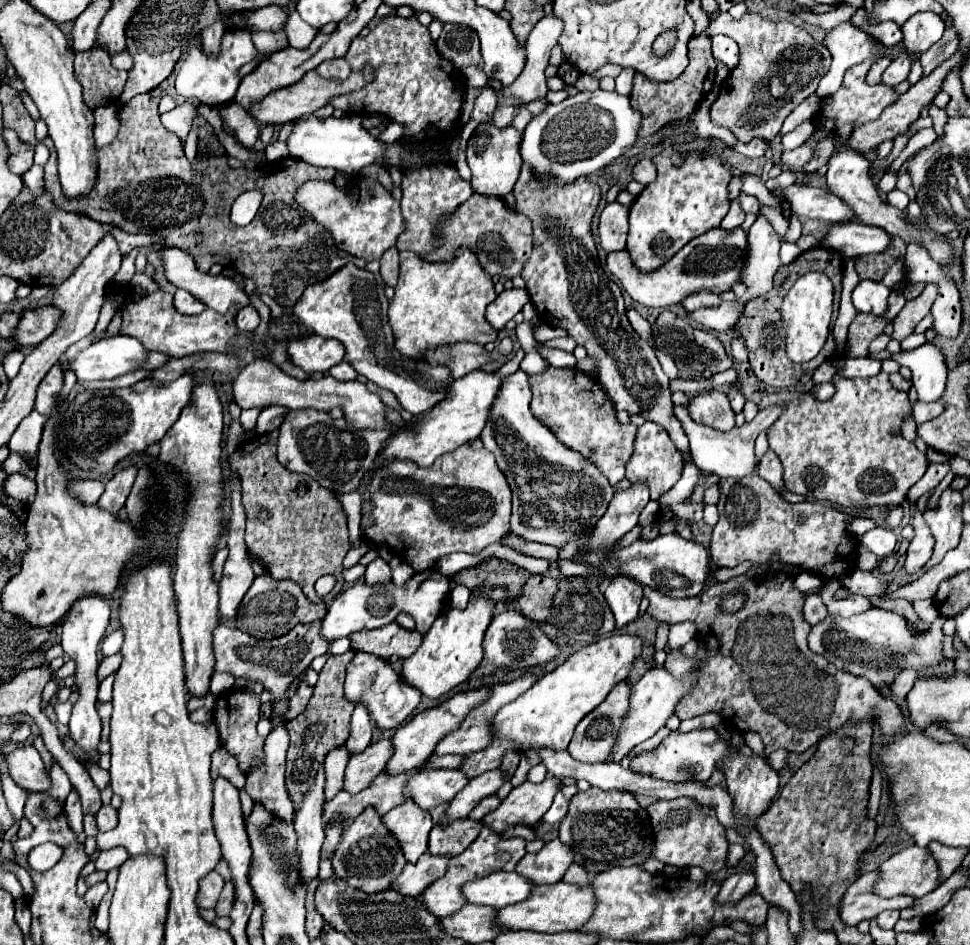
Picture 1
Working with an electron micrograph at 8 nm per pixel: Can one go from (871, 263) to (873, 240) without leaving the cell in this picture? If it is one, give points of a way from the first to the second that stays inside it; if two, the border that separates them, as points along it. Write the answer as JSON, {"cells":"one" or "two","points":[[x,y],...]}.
{"cells":"two","points":[[855,259],[858,259],[861,255],[880,253],[884,250],[887,250],[889,248],[889,245],[891,244],[889,234]]}

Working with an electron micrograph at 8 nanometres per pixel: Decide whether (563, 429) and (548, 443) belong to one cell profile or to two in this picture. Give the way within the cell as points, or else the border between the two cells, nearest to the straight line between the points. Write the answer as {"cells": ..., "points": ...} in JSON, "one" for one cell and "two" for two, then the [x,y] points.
{"cells":"two","points":[[531,386],[533,392],[530,402],[531,413],[544,426],[547,426],[564,446],[585,456],[600,470]]}

